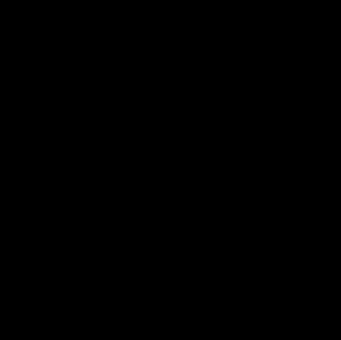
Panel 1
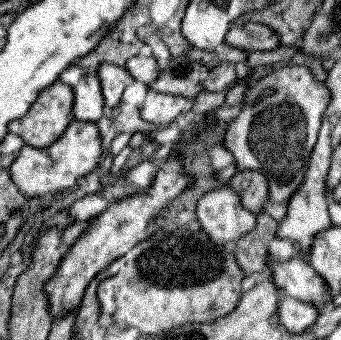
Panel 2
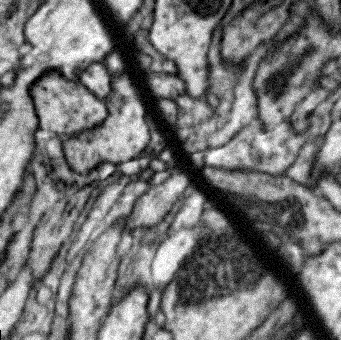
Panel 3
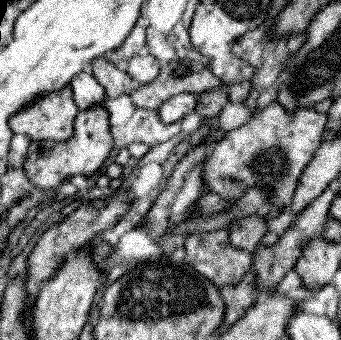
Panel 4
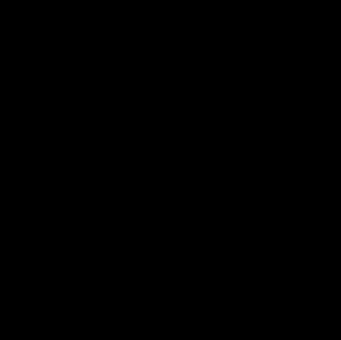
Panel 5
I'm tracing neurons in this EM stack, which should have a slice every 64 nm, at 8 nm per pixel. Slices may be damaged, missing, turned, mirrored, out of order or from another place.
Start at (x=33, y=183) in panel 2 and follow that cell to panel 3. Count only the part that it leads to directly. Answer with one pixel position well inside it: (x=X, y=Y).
(x=123, y=136)

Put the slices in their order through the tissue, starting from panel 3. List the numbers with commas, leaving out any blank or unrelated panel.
3, 4, 2

